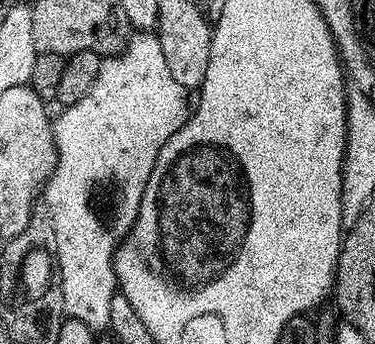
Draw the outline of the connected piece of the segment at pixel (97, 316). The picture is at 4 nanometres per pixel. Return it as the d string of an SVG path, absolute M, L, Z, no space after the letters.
M141 30L130 35L125 47L116 56L102 59L101 69L91 86L91 90L87 90L87 94L83 94L83 98L79 98L79 102L62 107L58 116L56 113L53 120L53 141L57 147L57 165L53 167L53 175L49 177L49 182L43 189L43 204L45 200L46 206L49 207L47 215L50 224L53 225L55 268L61 274L63 306L70 317L81 319L83 323L90 326L108 325L111 318L111 298L118 295L119 292L117 275L113 269L113 253L117 251L118 244L124 240L125 235L129 232L129 227L135 222L135 218L139 214L141 199L145 193L147 182L151 178L151 170L155 166L155 158L159 154L159 150L167 142L167 138L171 138L171 134L179 131L184 126L185 121L189 119L191 100L185 96L188 96L187 90L183 86L179 86L179 82L175 82L171 70L167 70L167 58L163 58L163 50L159 46L156 35L150 31Z

